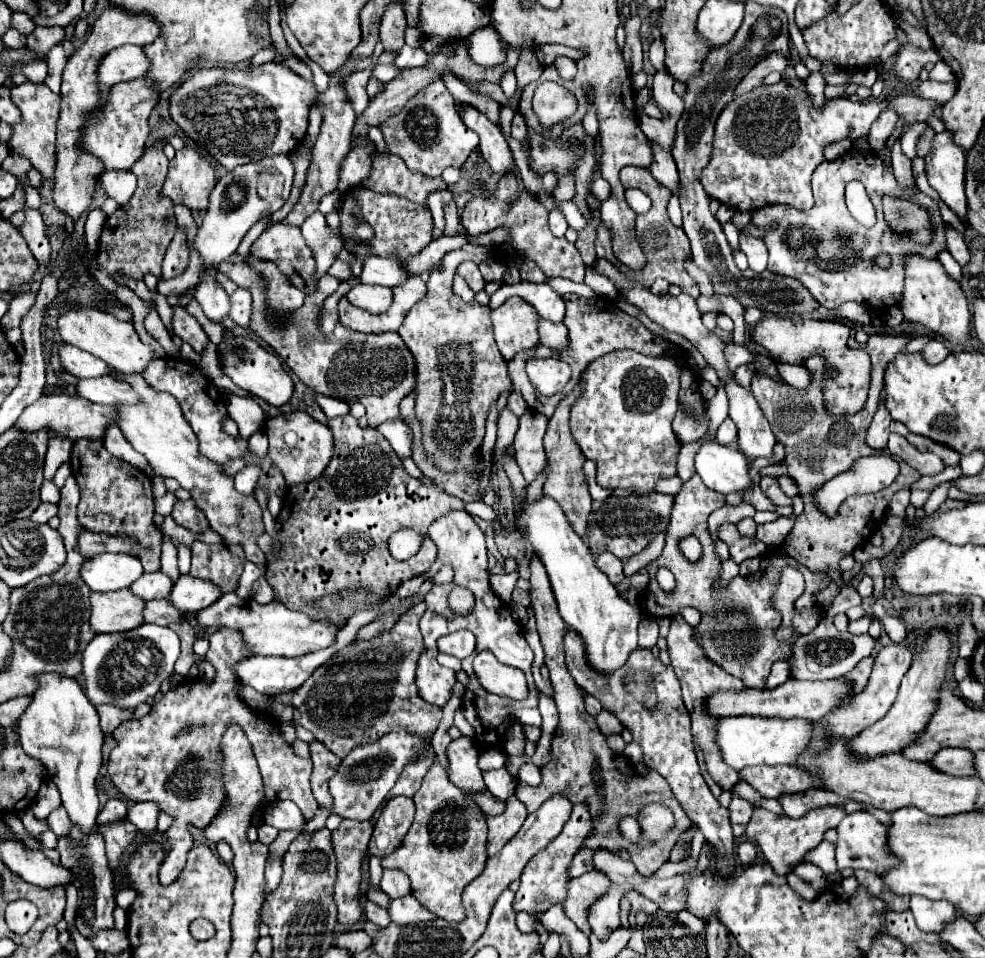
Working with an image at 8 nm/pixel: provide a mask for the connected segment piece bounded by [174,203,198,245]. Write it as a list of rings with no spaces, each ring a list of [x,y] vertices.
[[[174,205],[174,215],[176,215],[176,219],[178,219],[178,223],[180,225],[186,225],[186,229],[190,229],[190,233],[188,233],[188,245],[190,245],[190,237],[194,237],[194,233],[196,233],[196,223],[194,223],[194,219],[192,219],[192,213],[190,213],[190,209],[186,207],[186,205]]]

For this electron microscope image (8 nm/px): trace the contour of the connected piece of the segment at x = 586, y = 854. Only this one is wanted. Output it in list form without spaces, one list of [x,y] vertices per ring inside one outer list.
[[[582,847],[582,849],[576,853],[574,861],[572,861],[570,877],[580,877],[582,873],[594,869],[594,867],[592,867],[592,855],[594,855],[594,853],[596,853],[596,851],[590,849],[590,847]]]

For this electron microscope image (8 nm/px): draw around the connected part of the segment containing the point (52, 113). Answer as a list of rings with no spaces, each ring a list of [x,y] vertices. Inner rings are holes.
[[[24,83],[12,89],[12,101],[22,111],[24,123],[12,127],[14,133],[8,147],[18,155],[28,157],[44,179],[52,179],[56,165],[56,123],[60,113],[60,97],[54,95],[46,83]]]

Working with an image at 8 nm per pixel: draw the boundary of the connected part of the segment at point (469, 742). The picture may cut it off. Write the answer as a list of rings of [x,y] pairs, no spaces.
[[[458,737],[448,745],[446,753],[450,761],[448,777],[456,787],[464,791],[470,791],[470,789],[478,791],[486,787],[482,781],[482,771],[478,769],[478,747],[474,739]]]

